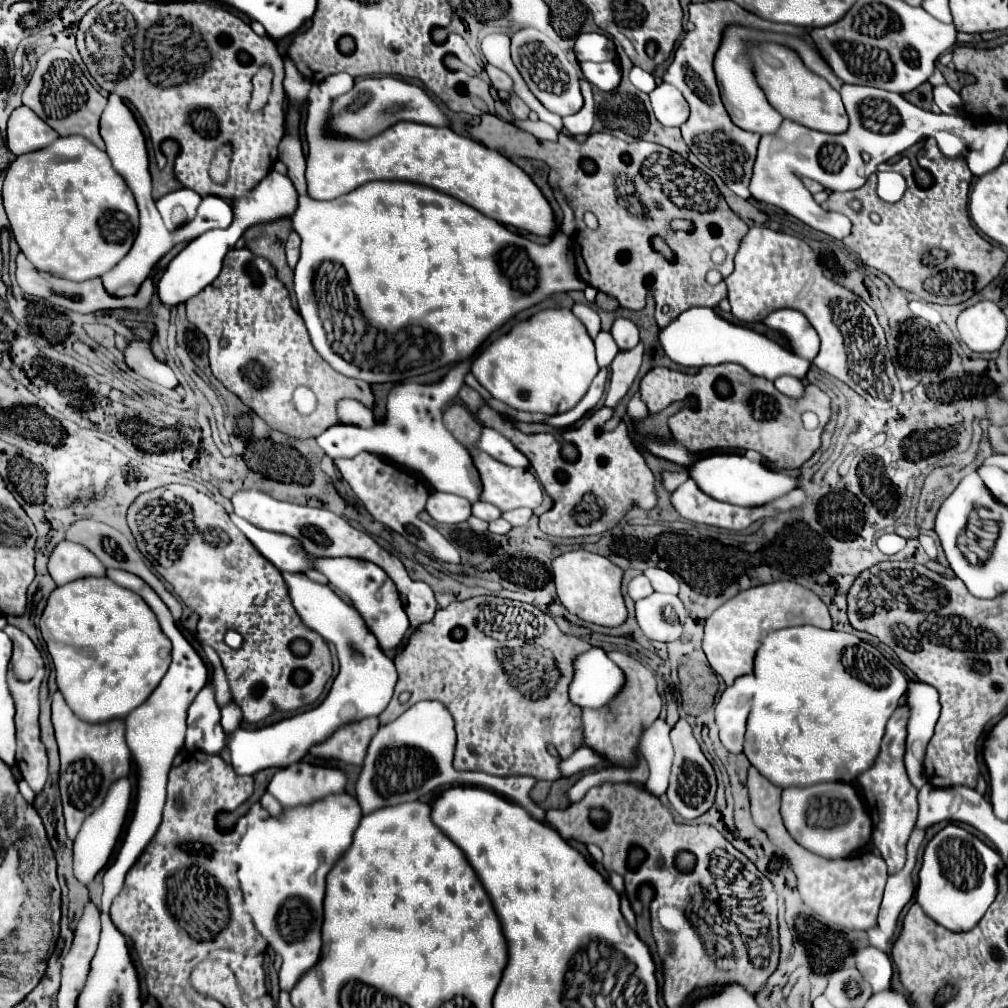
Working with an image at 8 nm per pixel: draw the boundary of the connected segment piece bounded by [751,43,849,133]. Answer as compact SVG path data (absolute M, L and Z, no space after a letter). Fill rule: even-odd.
M765 43L757 45L751 51L751 57L755 61L755 73L761 89L765 89L765 95L769 103L787 119L793 119L805 127L811 127L815 131L823 133L845 133L849 127L849 119L845 113L845 107L841 103L841 95L821 77L815 73L809 73L805 69L803 61L793 53L789 47Z

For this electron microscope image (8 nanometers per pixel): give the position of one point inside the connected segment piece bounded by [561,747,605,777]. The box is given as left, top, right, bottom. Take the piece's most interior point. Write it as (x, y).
(584, 758)

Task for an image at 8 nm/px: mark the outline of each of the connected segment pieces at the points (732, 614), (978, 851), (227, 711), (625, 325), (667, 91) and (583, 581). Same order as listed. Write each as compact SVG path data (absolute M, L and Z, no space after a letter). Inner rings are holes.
M791 581L757 585L753 589L741 591L737 597L721 605L711 617L707 617L703 651L715 673L719 673L727 685L733 685L737 677L753 673L753 657L765 633L795 625L831 629L831 615L827 605L813 591Z
M947 825L927 843L923 851L923 865L919 869L919 885L917 885L915 899L933 921L947 927L949 931L969 931L979 923L983 913L995 901L997 871L1001 867L1003 867L1003 861L995 849L985 845L981 839L971 835L963 827ZM943 855L945 857L957 855L957 859L955 857L941 859ZM951 861L957 863L957 877L955 873L947 871L947 865ZM981 867L985 867L983 873L981 873Z
M229 703L227 707L223 707L221 715L223 715L221 717L221 725L223 725L227 735L231 735L241 725L241 721L243 721L243 713L241 713L241 709L235 703Z
M623 317L615 319L611 335L613 335L615 343L619 345L619 349L633 349L639 343L637 325L633 321L629 321L629 319L623 319Z
M661 83L653 93L649 93L649 97L655 117L661 121L661 125L681 127L689 119L689 105L677 87Z
M583 549L563 553L553 559L553 577L557 585L557 595L569 613L603 627L619 627L625 623L627 607L621 593L623 569L613 565L607 557Z

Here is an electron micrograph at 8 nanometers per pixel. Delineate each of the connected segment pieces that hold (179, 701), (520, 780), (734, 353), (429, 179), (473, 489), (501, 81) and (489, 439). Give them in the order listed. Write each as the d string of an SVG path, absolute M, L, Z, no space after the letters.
M109 569L107 571L107 577L111 581L115 581L117 585L125 587L125 589L131 589L135 593L139 593L145 603L153 609L153 613L157 615L159 623L161 623L161 629L163 633L171 639L173 643L173 663L167 671L167 675L161 679L159 687L153 691L153 695L143 703L139 705L133 713L129 713L127 717L127 743L137 743L141 747L155 747L157 751L157 761L161 761L161 793L165 791L165 785L167 785L167 773L173 765L173 759L175 755L183 749L183 743L185 743L185 719L187 719L187 707L193 703L195 695L203 689L203 685L207 683L207 677L209 677L209 671L207 671L207 665L205 661L197 655L197 651L189 645L189 641L183 637L183 633L177 629L175 625L175 619L171 617L167 605L157 597L157 593L153 593L153 589L149 589L149 585L145 585L145 581L141 581L137 575L131 575L131 573L121 573L117 569Z
M419 701L393 723L381 725L377 735L371 739L365 765L355 787L363 815L373 813L381 807L399 805L405 801L417 801L419 797L435 791L441 785L473 783L473 785L489 787L513 799L515 803L525 807L537 821L545 821L545 811L541 807L535 807L535 803L529 797L529 791L535 785L533 777L493 777L475 771L455 771L453 751L455 751L453 719L439 701Z
M691 307L685 313L681 313L667 327L659 329L659 343L665 351L665 355L677 365L703 367L703 365L739 363L749 373L753 373L757 377L765 377L769 381L775 381L775 377L781 377L785 373L803 379L811 367L811 363L807 359L795 355L793 351L781 347L779 343L767 339L765 335L761 335L757 331L727 323L709 307Z
M335 73L321 83L313 83L309 91L305 121L309 141L307 189L313 199L331 201L377 179L409 181L443 191L503 225L525 229L541 237L553 237L557 233L555 213L549 201L521 167L499 151L457 135L449 127L397 123L393 129L381 133L381 137L373 137L373 141L329 141L329 137L325 137L325 129L321 129L321 125L325 125L325 113L329 113L333 97L347 93L351 87L351 75Z
M457 363L439 383L421 385L421 383L399 383L391 389L387 397L387 417L383 423L373 429L361 429L351 425L333 425L325 433L317 437L317 445L331 457L355 457L361 451L377 453L385 459L391 459L397 465L413 469L421 473L435 491L453 493L469 499L471 503L479 501L483 491L479 473L473 465L471 453L465 445L461 445L443 425L443 407L449 405L457 397L457 391L465 383L463 377L469 371L471 363Z
M487 65L485 71L489 73L489 79L491 79L491 83L493 83L495 89L501 89L501 91L513 93L513 81L511 81L511 77L509 77L505 71L501 71L501 69L493 67L493 65Z
M483 427L477 446L501 463L507 463L513 467L523 467L523 469L529 467L527 457L523 453L519 453L507 437L503 437L501 433L497 433L491 427Z

